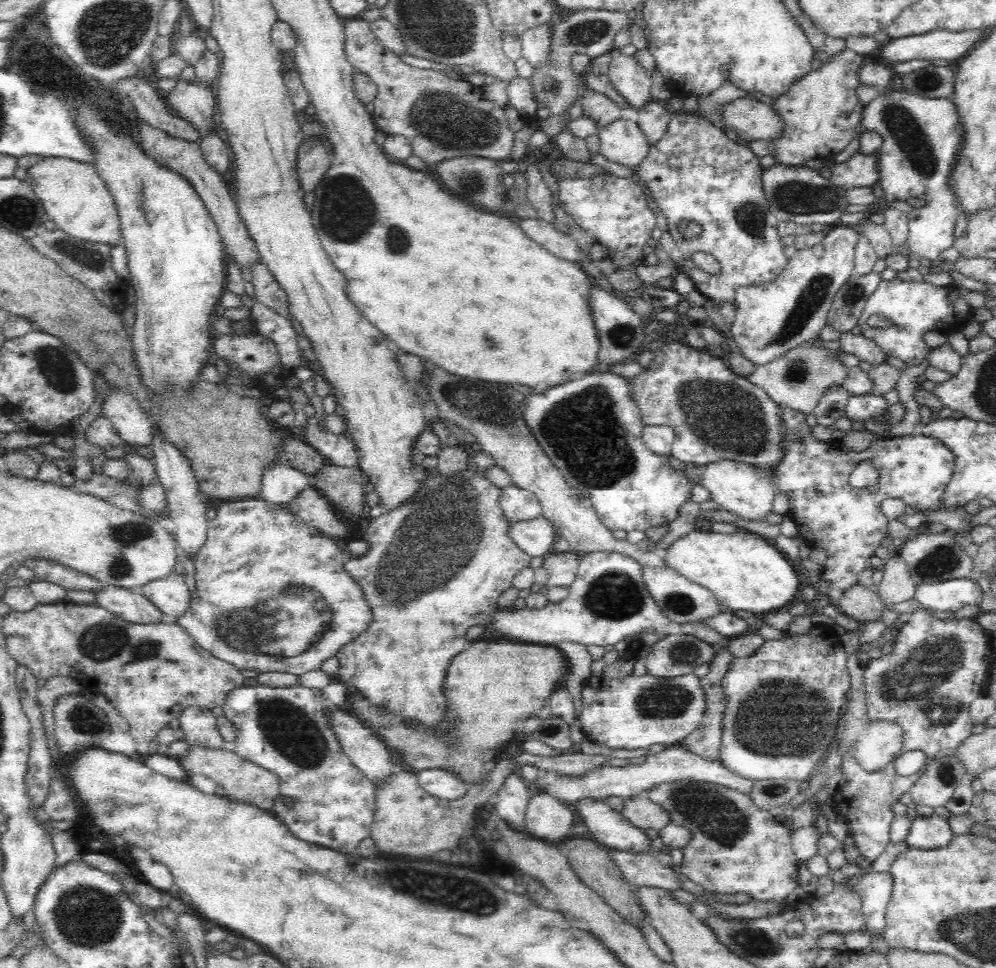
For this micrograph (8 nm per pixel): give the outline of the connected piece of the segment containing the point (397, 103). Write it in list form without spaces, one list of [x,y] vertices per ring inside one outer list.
[[[362,18],[345,20],[344,54],[356,73],[369,76],[377,86],[377,95],[373,100],[374,111],[371,112],[371,117],[378,131],[386,135],[404,136],[412,148],[414,148],[416,138],[430,140],[432,144],[438,146],[440,150],[438,156],[434,156],[432,150],[414,150],[413,155],[424,160],[426,164],[438,164],[458,157],[488,158],[501,164],[510,158],[515,143],[515,132],[508,125],[504,109],[488,100],[483,95],[481,87],[469,83],[464,78],[452,79],[448,77],[446,71],[419,68],[407,64],[376,38],[371,29],[371,23]]]

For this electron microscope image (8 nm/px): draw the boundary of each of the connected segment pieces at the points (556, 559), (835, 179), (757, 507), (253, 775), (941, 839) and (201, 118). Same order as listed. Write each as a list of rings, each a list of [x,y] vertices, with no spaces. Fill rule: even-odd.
[[[572,551],[551,552],[543,557],[543,565],[548,573],[548,587],[569,587],[576,578],[580,555]]]
[[[857,150],[845,162],[835,163],[829,180],[840,191],[854,186],[868,186],[878,183],[878,154],[864,154]]]
[[[722,460],[712,462],[702,468],[701,483],[708,489],[711,499],[720,504],[723,510],[730,510],[738,514],[739,524],[747,520],[761,521],[766,514],[773,512],[772,500],[776,494],[776,480],[772,475],[766,473],[750,463]]]
[[[193,746],[178,758],[178,761],[188,774],[188,780],[203,793],[215,794],[215,784],[218,784],[223,787],[223,796],[228,799],[245,801],[264,811],[271,810],[275,802],[282,801],[281,780],[274,773],[258,766],[255,762],[238,756],[231,746],[224,749]],[[202,778],[210,778],[210,786],[198,786],[198,782],[202,782]]]
[[[936,814],[930,818],[917,817],[912,822],[908,837],[905,839],[909,849],[940,850],[954,840],[950,824]]]
[[[178,79],[174,88],[163,97],[174,113],[193,124],[202,135],[207,134],[208,128],[218,125],[213,86]]]

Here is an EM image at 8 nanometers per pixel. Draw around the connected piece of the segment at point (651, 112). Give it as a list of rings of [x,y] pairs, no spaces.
[[[652,100],[639,112],[637,123],[647,141],[654,146],[664,137],[669,126],[671,115],[663,103]]]

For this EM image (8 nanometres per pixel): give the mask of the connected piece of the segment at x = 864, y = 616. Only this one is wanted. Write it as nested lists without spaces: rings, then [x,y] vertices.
[[[857,582],[842,590],[836,602],[840,614],[854,618],[861,624],[880,621],[885,609],[874,587],[868,588]]]

